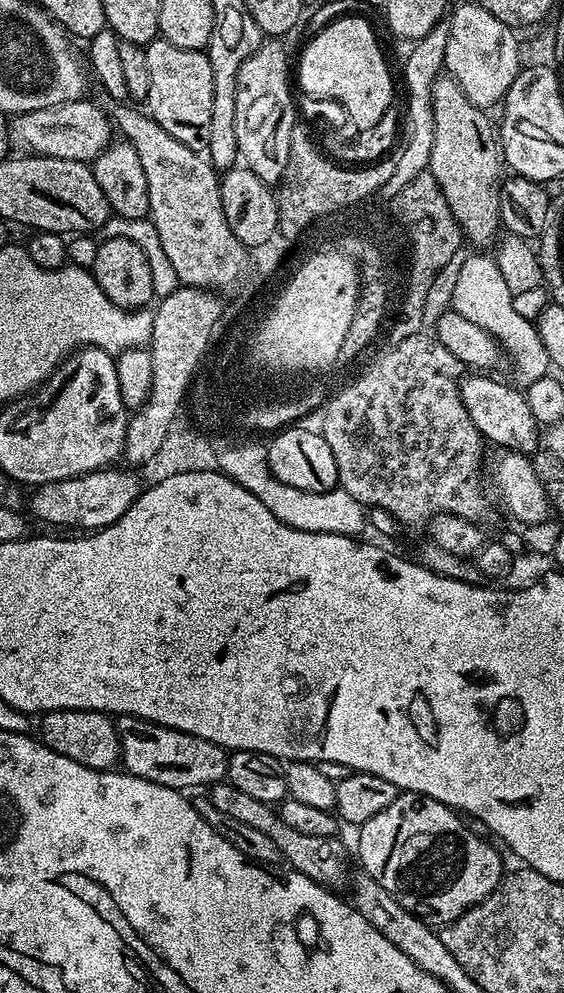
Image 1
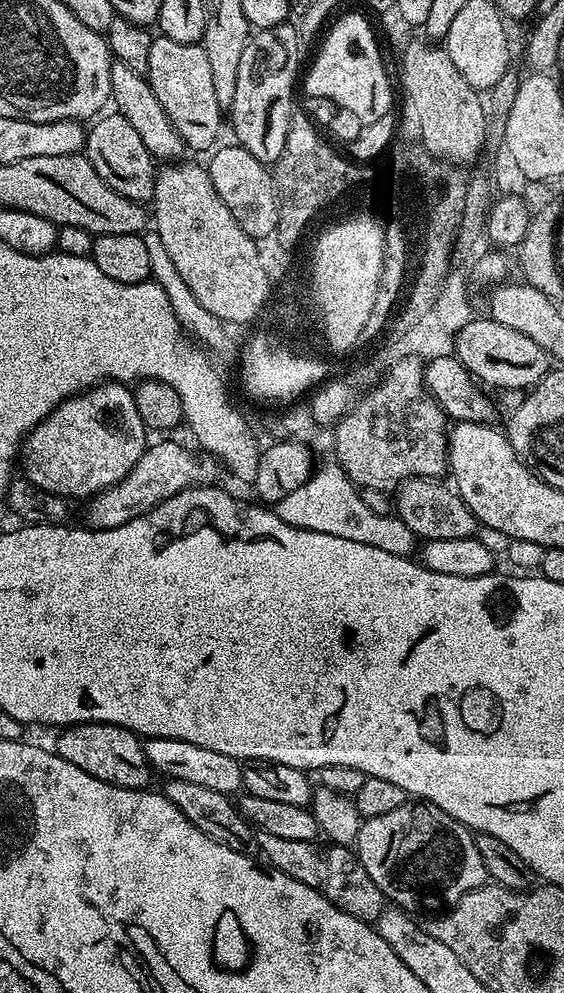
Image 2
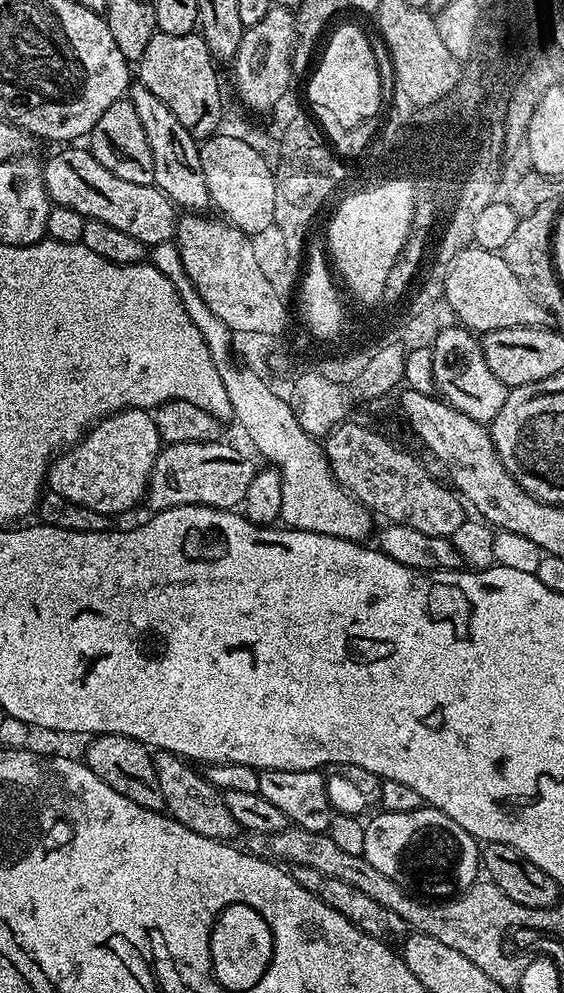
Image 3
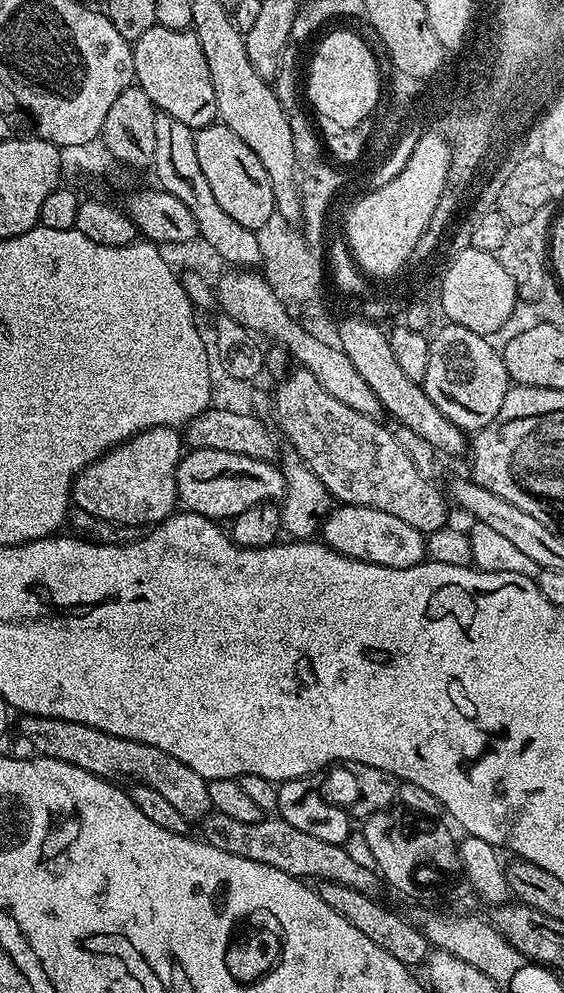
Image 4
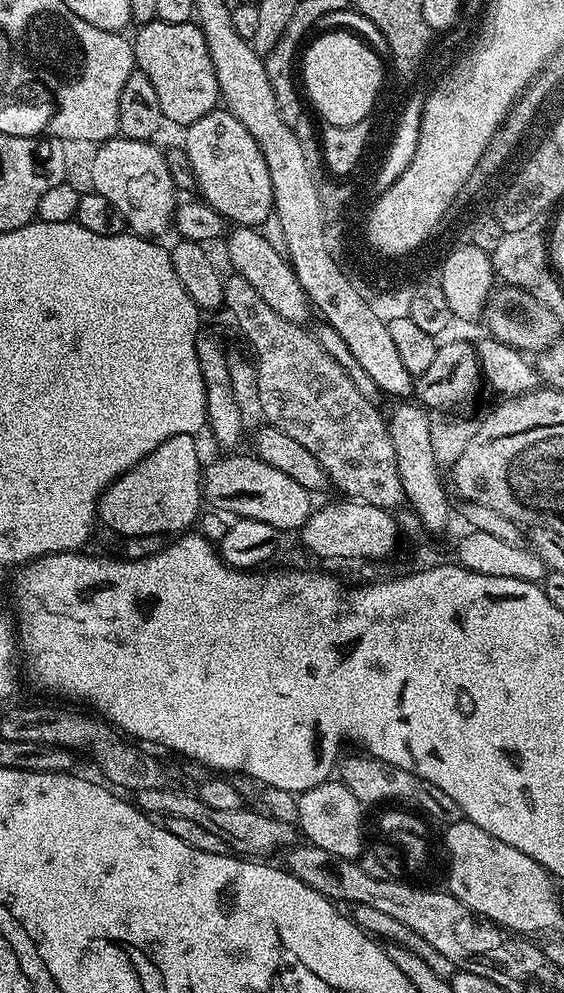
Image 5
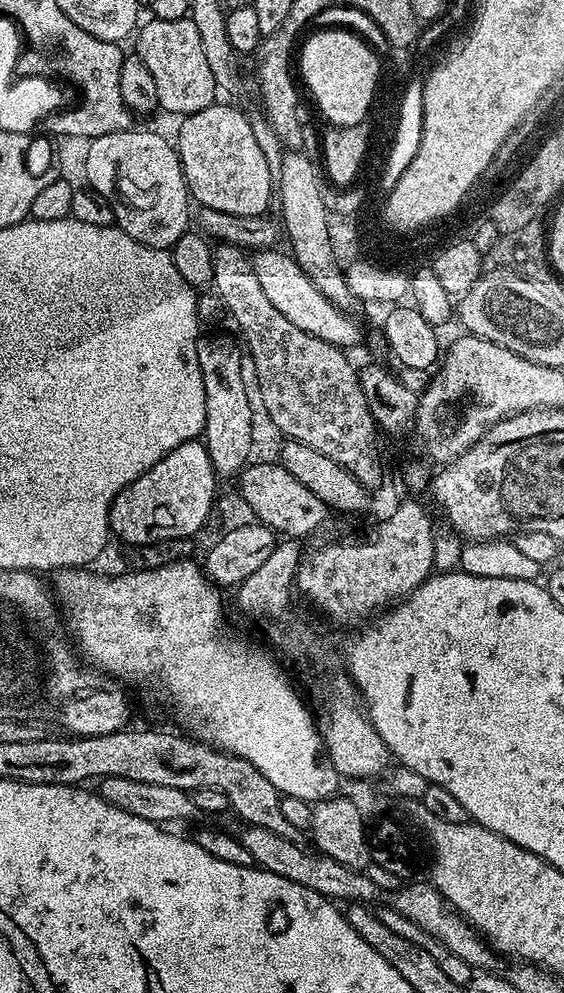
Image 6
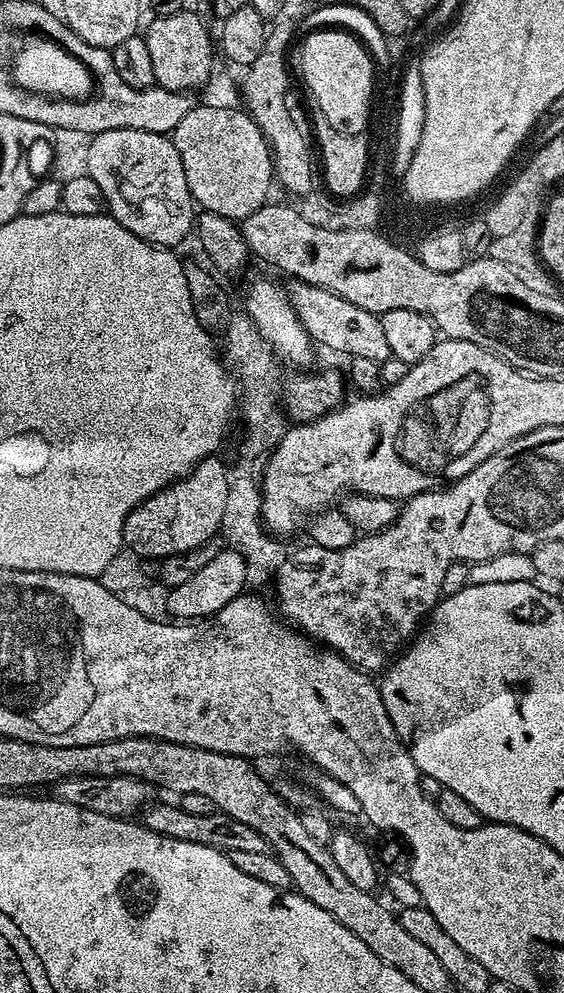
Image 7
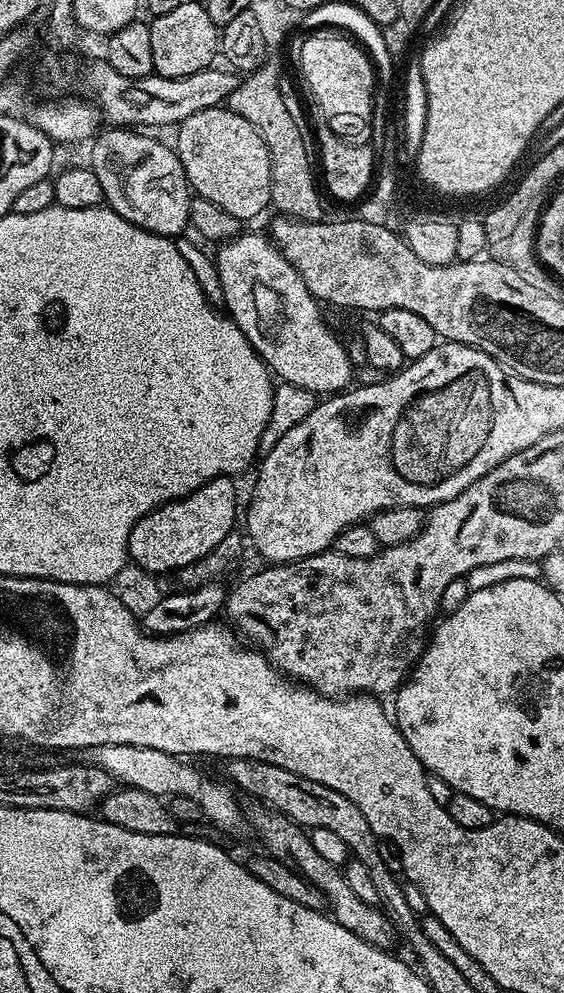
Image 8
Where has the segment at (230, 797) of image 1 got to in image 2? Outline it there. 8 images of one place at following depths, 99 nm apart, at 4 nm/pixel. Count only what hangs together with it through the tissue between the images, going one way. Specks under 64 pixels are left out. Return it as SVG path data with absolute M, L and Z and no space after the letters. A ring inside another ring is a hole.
M260 832L258 836L259 851L268 855L267 863L271 867L282 870L282 874L318 890L330 903L338 906L338 910L359 920L375 922L386 911L386 897L382 890L374 886L374 878L366 874L366 866L362 866L360 857L351 847L331 842L323 843L293 842L265 832Z

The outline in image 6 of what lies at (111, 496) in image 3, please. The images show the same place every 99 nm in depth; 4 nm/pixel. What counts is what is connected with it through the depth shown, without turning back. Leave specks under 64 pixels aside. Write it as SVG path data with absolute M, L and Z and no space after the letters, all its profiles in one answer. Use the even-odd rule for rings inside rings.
M199 439L186 442L150 466L146 474L134 478L112 499L108 515L111 535L125 540L128 546L195 537L209 523L208 515L213 515L218 500L216 484L218 477L205 445Z

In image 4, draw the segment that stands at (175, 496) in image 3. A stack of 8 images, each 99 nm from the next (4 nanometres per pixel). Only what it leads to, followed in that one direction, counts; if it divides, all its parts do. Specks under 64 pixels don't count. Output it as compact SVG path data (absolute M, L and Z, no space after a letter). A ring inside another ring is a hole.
M194 448L181 455L180 465L176 468L176 494L179 503L187 511L217 522L231 521L255 504L279 501L285 492L284 473L275 463L255 460L246 454Z

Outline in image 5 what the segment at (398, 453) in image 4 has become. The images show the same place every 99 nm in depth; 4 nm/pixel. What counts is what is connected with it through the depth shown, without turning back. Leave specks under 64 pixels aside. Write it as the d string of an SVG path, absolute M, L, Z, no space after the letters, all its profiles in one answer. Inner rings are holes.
M237 274L230 276L223 281L223 307L232 315L233 322L240 327L240 332L248 339L249 346L256 351L256 403L258 411L268 419L265 421L271 427L282 430L282 434L290 434L294 442L306 446L306 450L310 450L310 454L318 458L329 481L333 485L336 483L344 491L342 493L345 497L389 510L395 509L395 504L403 505L405 497L402 482L399 481L395 450L388 433L385 413L380 413L381 409L377 405L362 398L351 374L319 345L315 335L311 331L307 332L307 327L282 318L282 314L274 314L274 310L270 310L265 299L250 286L246 278Z

